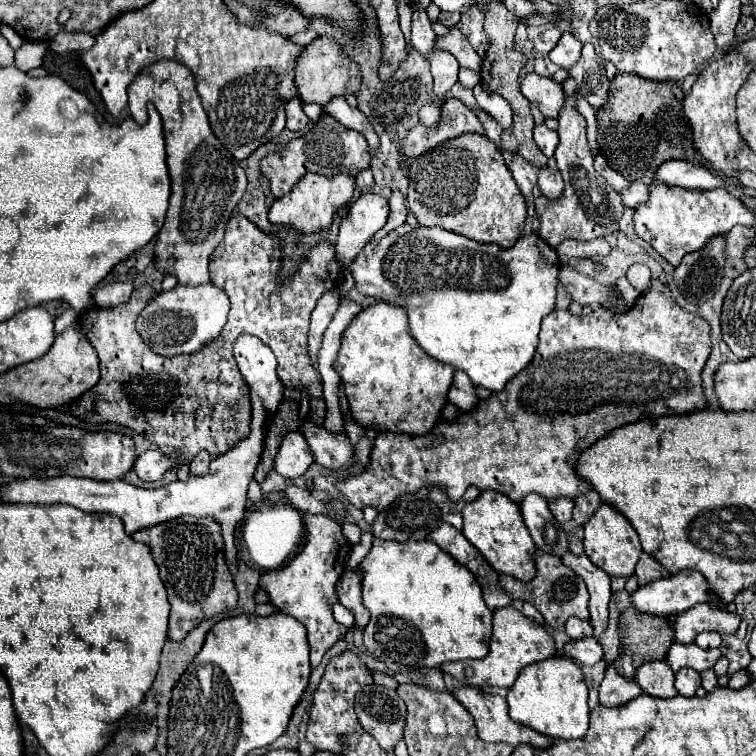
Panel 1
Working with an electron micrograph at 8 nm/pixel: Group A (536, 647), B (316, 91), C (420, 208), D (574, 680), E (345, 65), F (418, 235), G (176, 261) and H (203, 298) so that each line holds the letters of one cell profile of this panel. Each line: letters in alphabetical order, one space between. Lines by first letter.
A
B E
C
D
F
G
H

